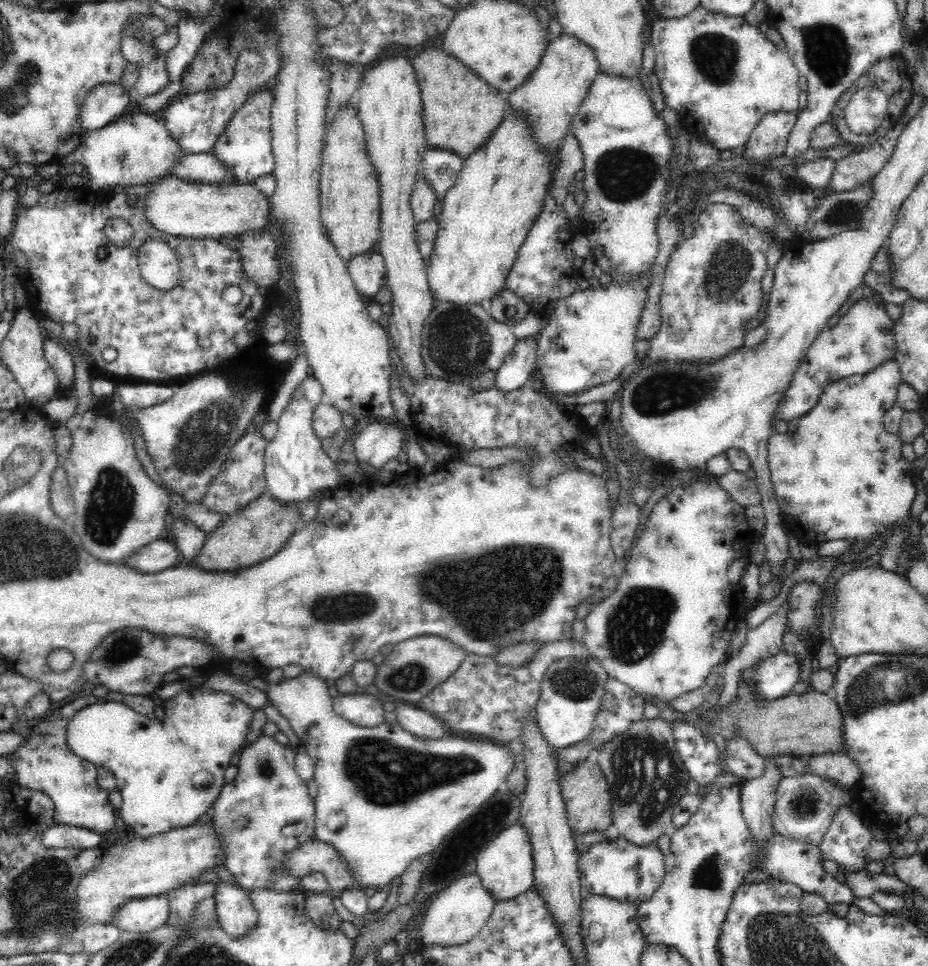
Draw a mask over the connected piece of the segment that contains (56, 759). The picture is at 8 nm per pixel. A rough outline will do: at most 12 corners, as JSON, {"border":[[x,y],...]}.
{"border":[[73,700],[4,755],[20,787],[54,803],[56,825],[106,835],[116,824],[96,765],[66,741]]}

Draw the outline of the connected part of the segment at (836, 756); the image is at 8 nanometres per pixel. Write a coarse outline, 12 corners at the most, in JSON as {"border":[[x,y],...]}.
{"border":[[844,753],[809,756],[809,772],[853,787],[861,772]]}

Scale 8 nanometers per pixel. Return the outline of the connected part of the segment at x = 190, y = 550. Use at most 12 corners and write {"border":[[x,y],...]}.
{"border":[[173,519],[169,531],[179,554],[192,563],[207,533]]}

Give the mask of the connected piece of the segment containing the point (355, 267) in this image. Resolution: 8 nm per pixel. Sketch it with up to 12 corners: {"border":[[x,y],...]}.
{"border":[[380,253],[347,261],[360,294],[374,296],[387,284]]}

